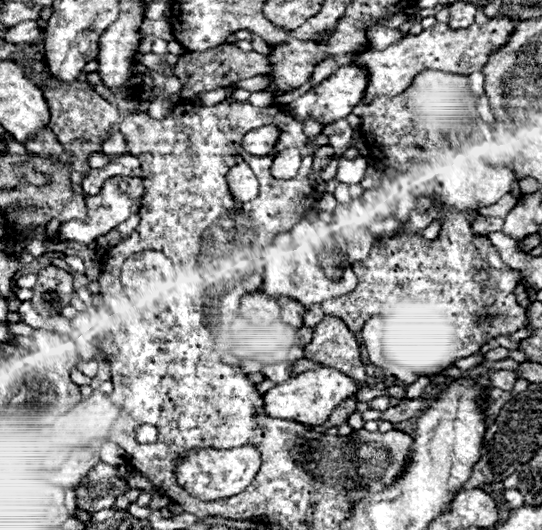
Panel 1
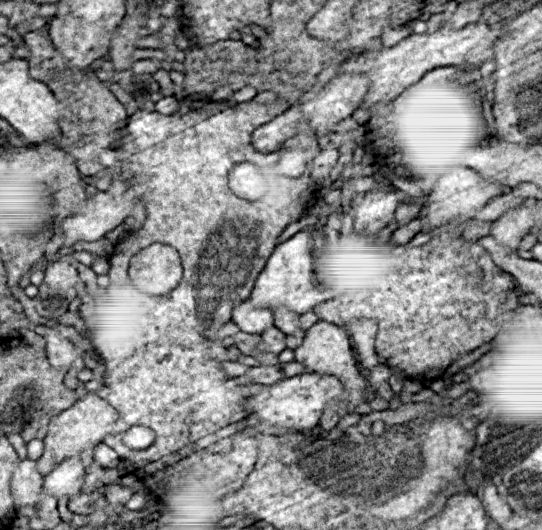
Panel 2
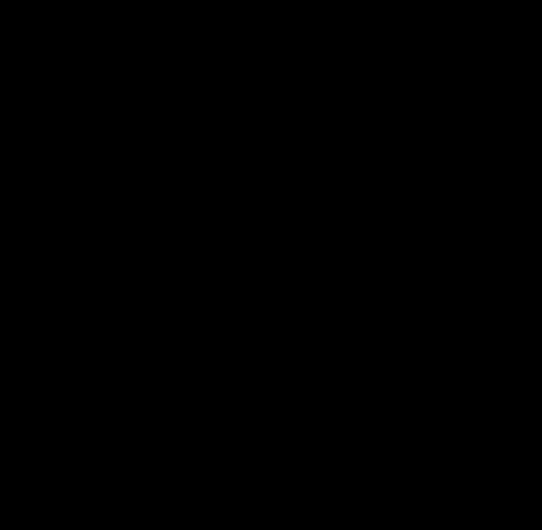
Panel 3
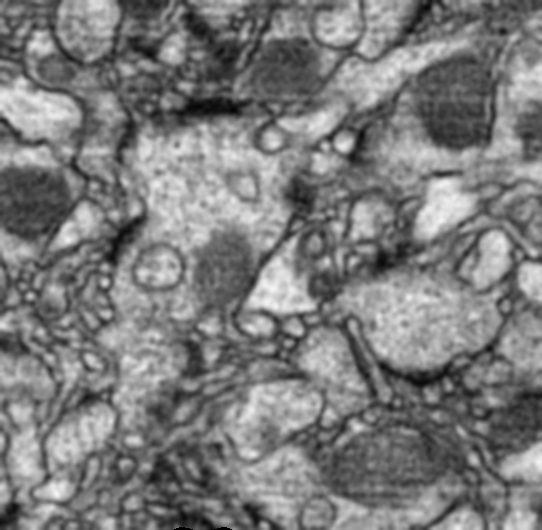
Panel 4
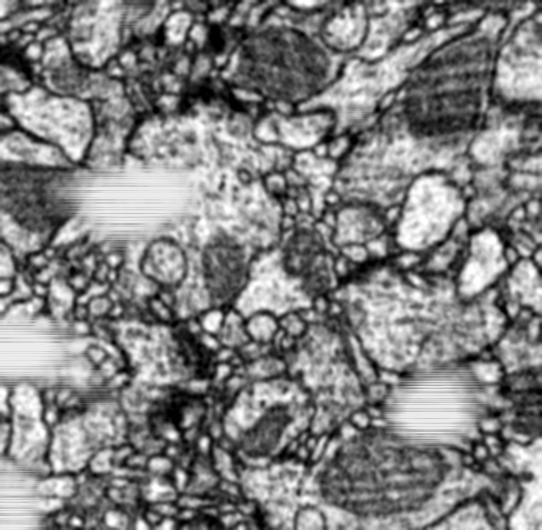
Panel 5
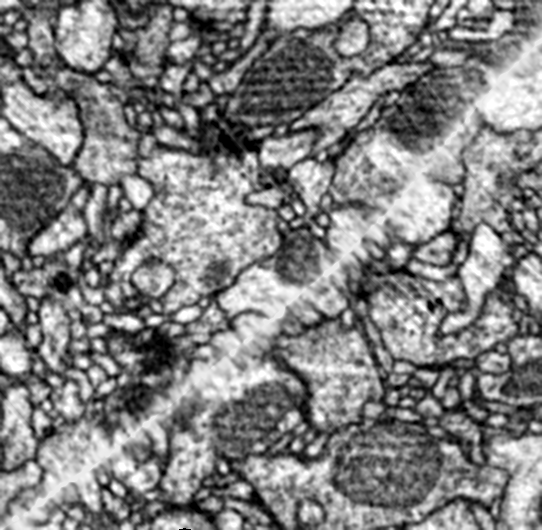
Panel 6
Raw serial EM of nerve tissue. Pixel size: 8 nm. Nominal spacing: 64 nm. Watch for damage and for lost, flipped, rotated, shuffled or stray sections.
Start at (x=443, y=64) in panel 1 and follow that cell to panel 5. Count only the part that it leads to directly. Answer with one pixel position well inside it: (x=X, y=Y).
(x=357, y=94)

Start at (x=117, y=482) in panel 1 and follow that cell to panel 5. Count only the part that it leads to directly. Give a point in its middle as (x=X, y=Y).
(x=102, y=465)

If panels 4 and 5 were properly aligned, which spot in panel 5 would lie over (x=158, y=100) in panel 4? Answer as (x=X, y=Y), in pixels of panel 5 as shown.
(x=158, y=85)

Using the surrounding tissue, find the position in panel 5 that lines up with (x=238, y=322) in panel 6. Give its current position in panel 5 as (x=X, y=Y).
(x=252, y=328)

